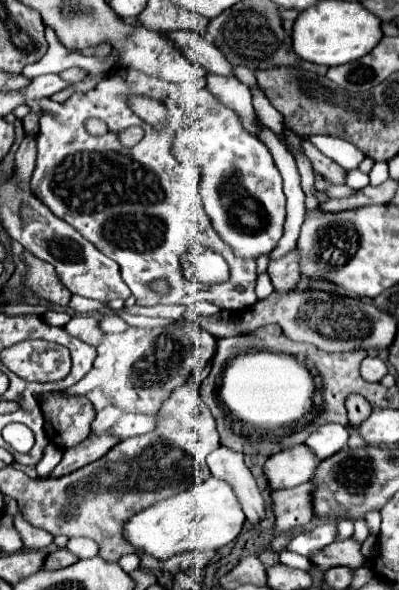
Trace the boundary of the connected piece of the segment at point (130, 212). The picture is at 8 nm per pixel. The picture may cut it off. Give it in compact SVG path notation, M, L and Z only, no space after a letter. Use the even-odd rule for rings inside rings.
M117 67L95 89L77 93L63 105L53 103L51 99L31 101L27 105L33 111L45 109L37 135L37 167L31 179L35 195L59 219L65 219L69 225L73 225L101 253L117 261L123 281L137 297L137 305L181 303L191 307L197 301L211 301L219 309L235 311L251 307L257 301L255 259L235 257L231 247L227 247L217 231L213 231L211 219L203 211L199 195L199 167L195 167L195 163L179 163L171 151L175 131L179 129L181 117L185 113L175 83L145 75L135 69ZM131 93L165 101L169 107L165 131L153 131L129 109L125 97ZM91 117L105 121L109 131L101 137L87 133L85 121ZM129 127L141 127L145 131L143 139L133 147L125 147L119 141L119 133ZM191 167L193 183L189 177ZM193 243L211 247L227 259L231 267L231 279L227 283L205 287L197 281L187 281L181 275L179 255L185 253ZM161 277L167 279L167 293L155 293L149 287L153 279Z

